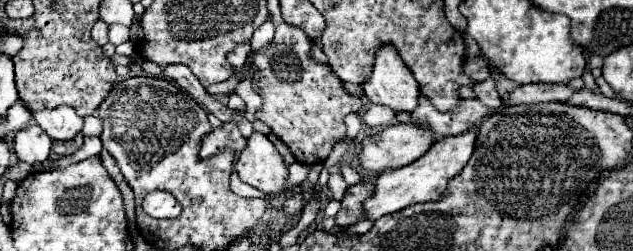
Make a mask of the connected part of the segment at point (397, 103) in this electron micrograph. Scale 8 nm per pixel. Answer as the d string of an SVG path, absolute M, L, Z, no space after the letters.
M383 44L375 54L373 74L363 90L373 104L391 106L395 112L415 110L419 98L419 82L391 44Z

